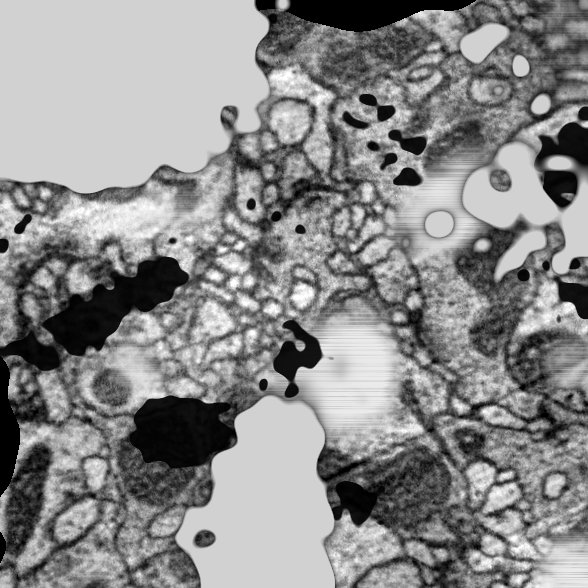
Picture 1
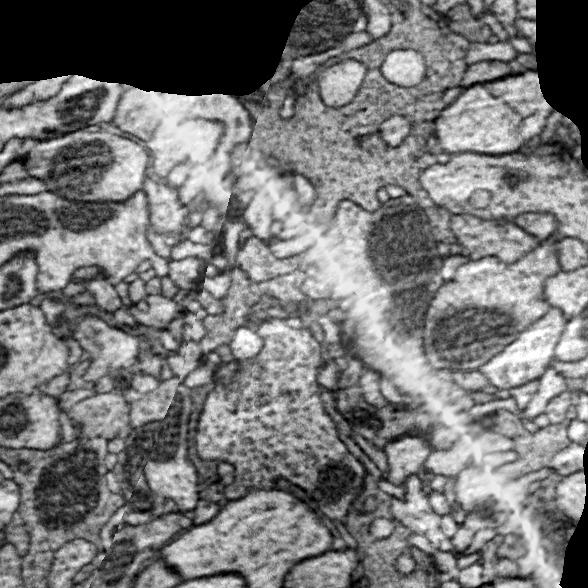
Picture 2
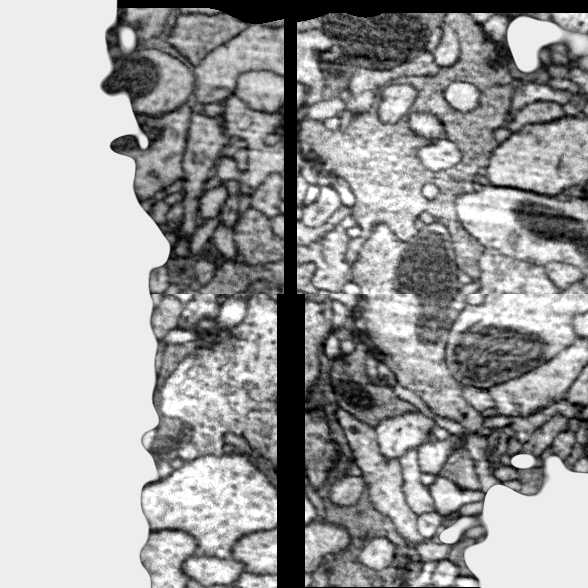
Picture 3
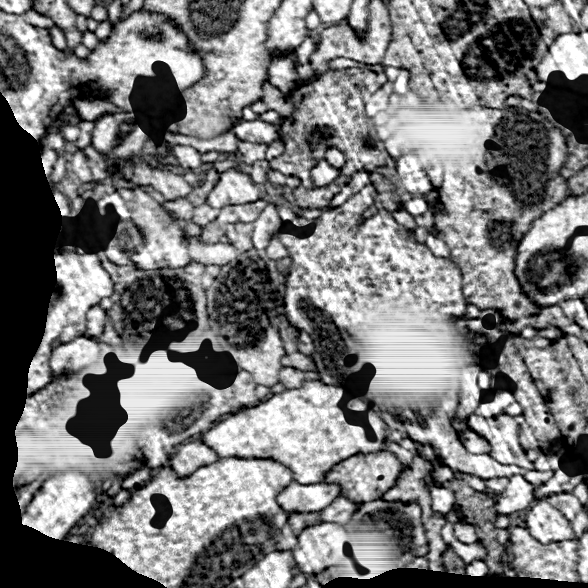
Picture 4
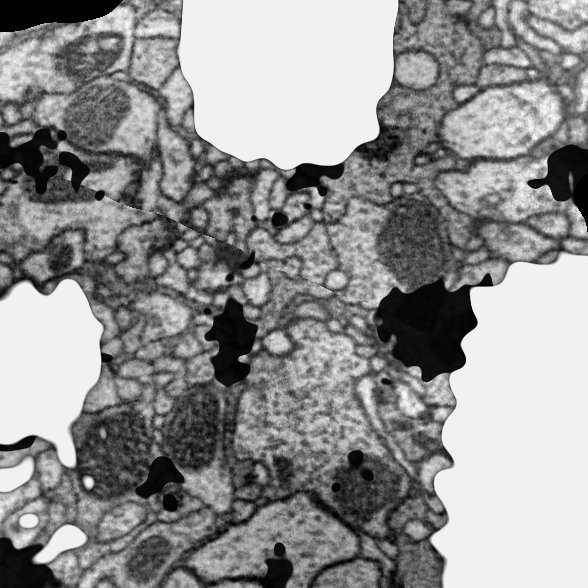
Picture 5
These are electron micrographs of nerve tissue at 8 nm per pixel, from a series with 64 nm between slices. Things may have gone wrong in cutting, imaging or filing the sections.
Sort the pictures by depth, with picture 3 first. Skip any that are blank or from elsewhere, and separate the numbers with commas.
3, 2, 5, 1, 4

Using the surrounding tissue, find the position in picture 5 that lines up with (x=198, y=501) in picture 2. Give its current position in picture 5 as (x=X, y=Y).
(x=230, y=501)

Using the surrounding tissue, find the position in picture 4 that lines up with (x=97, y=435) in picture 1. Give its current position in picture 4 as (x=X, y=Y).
(x=103, y=280)

